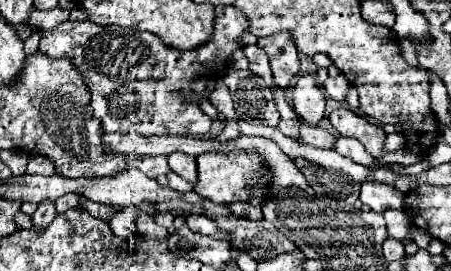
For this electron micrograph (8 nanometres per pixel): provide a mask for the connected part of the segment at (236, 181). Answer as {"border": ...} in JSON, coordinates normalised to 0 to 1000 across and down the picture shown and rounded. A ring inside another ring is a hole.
{"border":[[[517,554],[508,568],[446,568],[437,576],[437,642],[441,672],[428,686],[428,701],[463,731],[477,753],[512,753],[512,745],[552,745],[552,753],[579,753],[579,738],[592,723],[592,686],[601,672],[596,635],[588,605],[552,561]]]}

